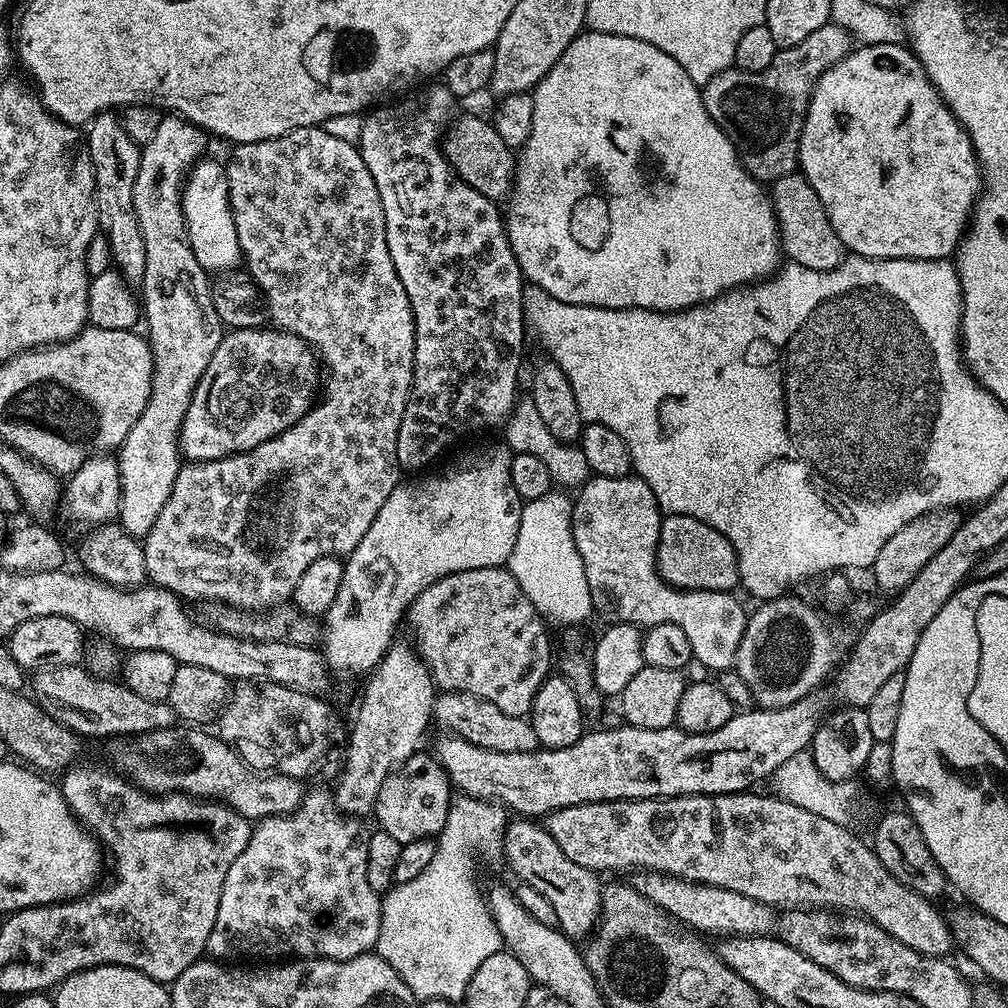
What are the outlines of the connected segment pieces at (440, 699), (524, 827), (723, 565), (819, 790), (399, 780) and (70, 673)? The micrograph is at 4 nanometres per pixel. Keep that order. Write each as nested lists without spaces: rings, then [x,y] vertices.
[[[441,691],[432,705],[431,719],[441,724],[445,733],[460,736],[474,746],[499,752],[535,752],[538,741],[531,723],[523,716],[502,714],[494,702],[486,702],[469,692]]]
[[[516,818],[504,829],[504,846],[502,849],[503,859],[508,859],[512,872],[517,876],[520,884],[529,884],[554,906],[554,914],[558,914],[558,928],[566,936],[571,938],[587,937],[593,931],[594,925],[600,919],[600,893],[602,880],[597,873],[586,866],[578,866],[578,862],[570,862],[566,854],[562,854],[562,848],[554,838],[550,838],[547,827],[543,823],[532,818]]]
[[[665,515],[661,519],[656,568],[671,588],[732,592],[740,582],[734,546],[730,546],[714,526],[706,526],[706,522],[698,522],[698,518],[689,516]]]
[[[808,750],[794,754],[790,762],[782,762],[782,766],[778,766],[776,773],[770,777],[771,791],[779,800],[794,802],[794,806],[802,806],[802,810],[810,810],[810,814],[830,818],[830,822],[838,822],[838,826],[853,830],[860,830],[868,819],[871,821],[877,815],[875,798],[859,784],[860,782],[856,778],[850,780],[826,778],[826,774],[818,770],[811,751]]]
[[[417,751],[401,764],[396,771],[390,773],[386,782],[382,782],[382,790],[378,790],[374,820],[377,820],[379,831],[390,834],[401,844],[409,844],[415,840],[426,840],[439,837],[444,828],[448,806],[452,803],[454,789],[448,783],[448,775],[436,761],[435,755]]]
[[[67,664],[57,668],[41,668],[31,677],[31,695],[45,712],[55,718],[59,724],[80,736],[124,736],[157,732],[177,727],[178,718],[174,710],[165,701],[150,702],[150,698],[141,698],[134,694],[123,682],[112,683],[88,671],[80,664]]]

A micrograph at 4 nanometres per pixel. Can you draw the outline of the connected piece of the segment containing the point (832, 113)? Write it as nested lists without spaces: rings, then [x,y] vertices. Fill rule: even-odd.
[[[865,44],[853,47],[847,56],[843,56],[838,63],[821,74],[812,91],[802,126],[798,168],[808,179],[810,186],[814,186],[814,194],[818,194],[826,210],[826,218],[830,218],[830,226],[834,226],[834,234],[842,238],[845,249],[851,255],[864,256],[867,260],[949,259],[960,247],[960,241],[972,219],[972,210],[976,207],[976,201],[980,199],[982,191],[980,160],[976,157],[968,131],[962,127],[958,118],[948,108],[948,104],[940,97],[940,92],[932,85],[932,79],[920,65],[916,53],[904,44]]]

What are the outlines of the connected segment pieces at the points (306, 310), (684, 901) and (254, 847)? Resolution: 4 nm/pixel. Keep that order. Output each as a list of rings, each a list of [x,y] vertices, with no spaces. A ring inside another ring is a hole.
[[[317,126],[290,130],[278,138],[262,142],[238,144],[231,150],[232,157],[226,160],[228,205],[234,218],[234,230],[238,230],[240,255],[243,263],[248,263],[246,271],[256,281],[256,287],[260,289],[266,304],[268,300],[268,312],[273,320],[271,323],[279,331],[292,332],[302,338],[313,352],[322,354],[326,379],[318,402],[313,403],[311,410],[297,424],[274,439],[262,442],[262,446],[254,446],[254,450],[249,452],[239,452],[236,456],[185,463],[174,482],[174,490],[170,490],[170,498],[166,498],[166,506],[162,506],[162,514],[158,514],[158,522],[154,522],[142,543],[147,579],[155,587],[175,592],[186,600],[212,600],[208,602],[245,610],[263,610],[291,597],[294,586],[298,586],[298,578],[306,574],[306,566],[310,566],[310,562],[318,562],[318,558],[323,556],[347,557],[354,546],[362,542],[366,530],[370,530],[370,522],[374,522],[378,510],[382,510],[382,502],[386,502],[386,498],[390,498],[396,489],[402,476],[396,462],[398,426],[402,422],[404,402],[412,385],[416,331],[410,298],[406,298],[406,290],[402,290],[394,262],[390,262],[390,246],[386,246],[386,222],[382,214],[382,202],[378,198],[378,186],[374,186],[374,178],[370,178],[370,170],[366,170],[366,162],[357,145],[342,142],[342,138],[334,138],[334,134],[326,134],[324,127]]]
[[[643,870],[633,871],[630,883],[634,890],[638,890],[638,894],[642,894],[663,912],[667,912],[673,921],[681,925],[689,924],[684,926],[700,934],[709,932],[710,935],[716,936],[715,938],[767,936],[774,928],[774,916],[772,920],[774,912],[769,905],[758,902],[754,898],[746,898],[742,894],[734,894],[734,890],[722,890],[718,886],[699,884],[693,880],[683,880],[677,876]]]
[[[324,788],[305,791],[304,801],[289,816],[271,816],[265,820],[255,821],[246,850],[234,858],[230,874],[222,886],[222,898],[218,902],[218,914],[210,930],[207,955],[217,962],[236,962],[239,956],[276,956],[272,958],[323,958],[325,960],[349,960],[363,952],[371,952],[378,942],[378,930],[382,926],[381,893],[376,892],[366,879],[366,850],[368,836],[359,819],[345,816],[336,805],[335,795]]]

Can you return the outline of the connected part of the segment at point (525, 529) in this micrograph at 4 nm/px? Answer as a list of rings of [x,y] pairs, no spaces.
[[[559,490],[527,501],[520,509],[518,538],[514,538],[514,550],[506,565],[514,582],[522,586],[522,594],[530,598],[541,617],[548,622],[568,624],[564,626],[580,626],[576,624],[594,616],[586,566],[582,566],[582,554],[578,554],[578,546],[574,546],[573,503],[571,495]]]

